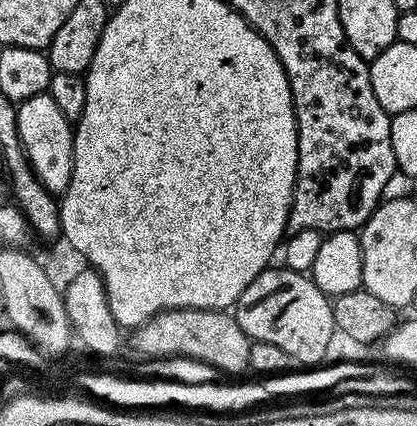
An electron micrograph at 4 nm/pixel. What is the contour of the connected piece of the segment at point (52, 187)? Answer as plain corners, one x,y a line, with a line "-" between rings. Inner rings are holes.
49,93
18,104
18,136
36,177
51,195
61,196
68,189
72,177
74,127
71,120
66,119
64,113
60,113
56,101
52,101

